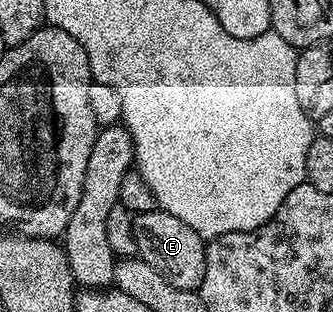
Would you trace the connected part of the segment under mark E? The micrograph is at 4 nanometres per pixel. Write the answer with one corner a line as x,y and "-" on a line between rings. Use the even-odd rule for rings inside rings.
158,208
135,215
133,236
137,236
137,255
149,268
157,268
173,288
198,291
205,276
205,256
207,242
189,224
169,216
169,212

